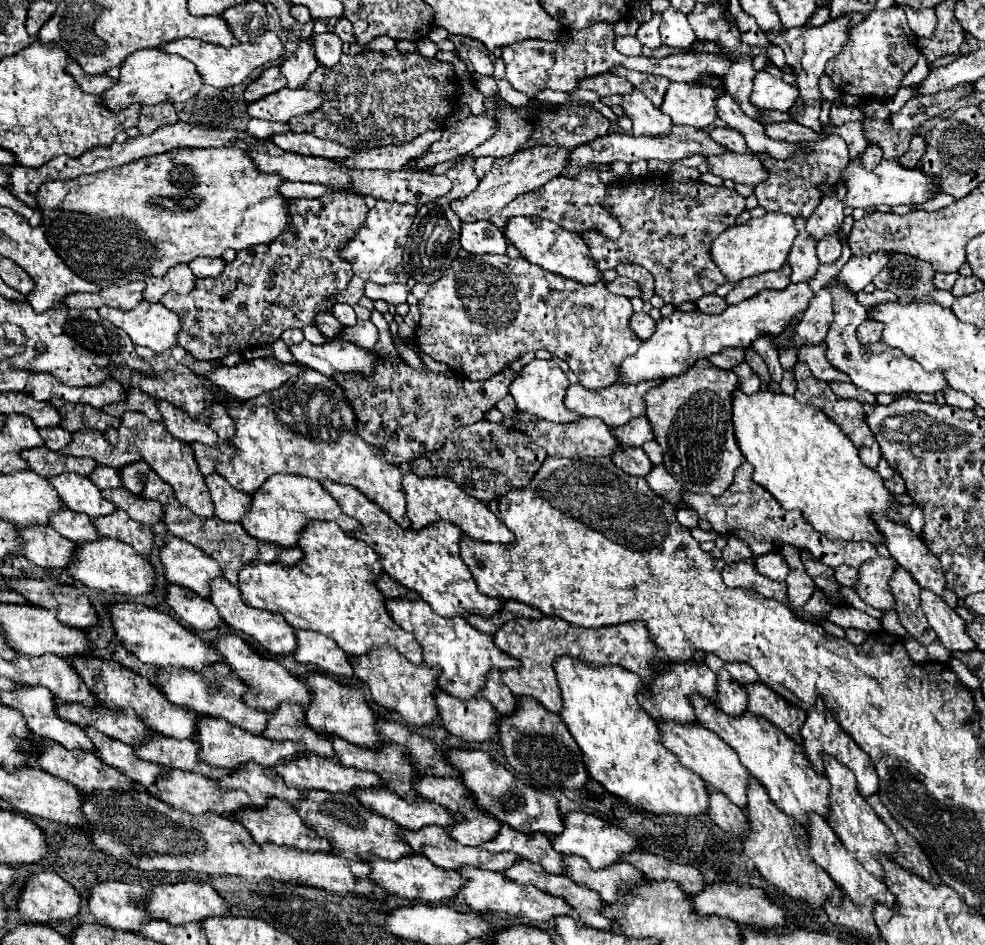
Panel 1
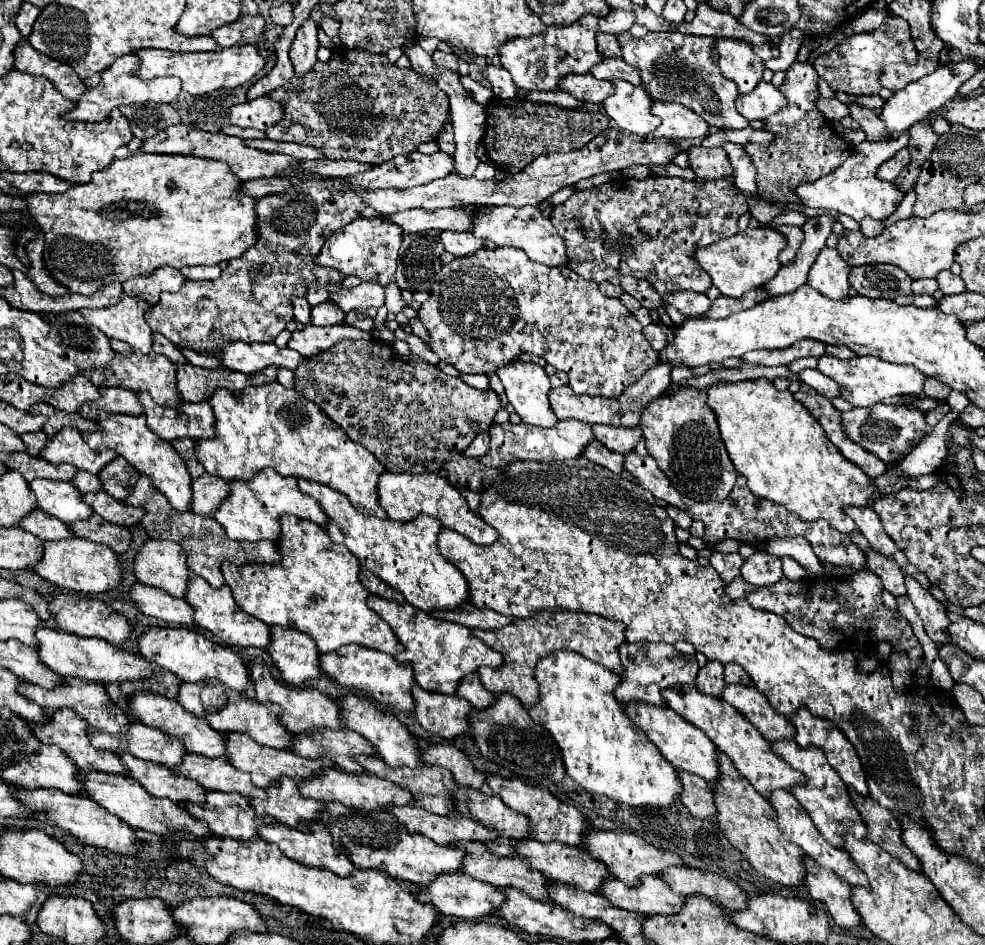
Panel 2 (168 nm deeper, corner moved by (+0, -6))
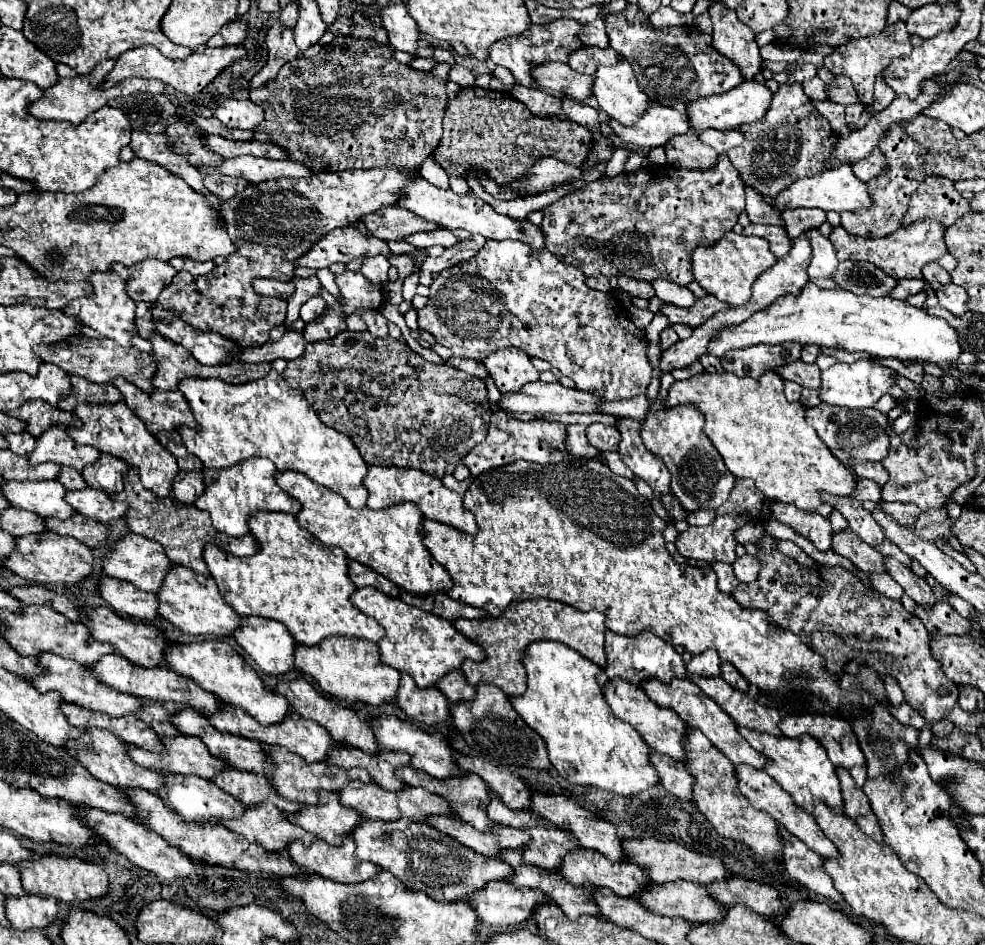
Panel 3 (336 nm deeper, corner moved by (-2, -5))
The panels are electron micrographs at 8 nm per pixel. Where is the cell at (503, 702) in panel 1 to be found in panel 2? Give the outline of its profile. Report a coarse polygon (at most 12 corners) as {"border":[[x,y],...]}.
{"border":[[476,672],[460,680],[456,696],[482,710],[496,698],[480,684]]}

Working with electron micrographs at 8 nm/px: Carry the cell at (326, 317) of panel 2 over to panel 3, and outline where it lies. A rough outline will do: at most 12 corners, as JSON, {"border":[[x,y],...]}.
{"border":[[320,295],[302,305],[300,319],[314,321],[326,309],[326,301]]}

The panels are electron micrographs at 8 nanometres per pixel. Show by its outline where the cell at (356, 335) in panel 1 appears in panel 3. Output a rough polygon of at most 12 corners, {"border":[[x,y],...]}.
{"border":[[286,331],[278,341],[242,349],[238,361],[272,363],[302,357],[302,331]]}

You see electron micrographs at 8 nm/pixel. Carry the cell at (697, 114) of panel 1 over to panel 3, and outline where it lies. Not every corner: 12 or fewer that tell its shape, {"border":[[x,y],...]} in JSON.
{"border":[[654,105],[638,123],[608,121],[626,145],[660,147],[692,131],[676,109]]}

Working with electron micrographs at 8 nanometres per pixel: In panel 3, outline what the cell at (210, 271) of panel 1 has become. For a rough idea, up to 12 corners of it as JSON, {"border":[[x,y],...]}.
{"border":[[184,257],[170,261],[176,269],[192,275],[208,275],[214,261],[190,261]]}

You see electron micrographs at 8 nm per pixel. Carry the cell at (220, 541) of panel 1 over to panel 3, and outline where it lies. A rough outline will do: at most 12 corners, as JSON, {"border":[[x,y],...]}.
{"border":[[140,483],[124,487],[130,531],[162,543],[172,563],[210,577],[206,545],[234,557],[254,535],[218,533],[210,515]]}

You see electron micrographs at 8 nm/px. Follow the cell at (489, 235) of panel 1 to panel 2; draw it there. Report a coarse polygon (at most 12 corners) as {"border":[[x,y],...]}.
{"border":[[442,232],[444,250],[458,256],[484,248],[470,232]]}

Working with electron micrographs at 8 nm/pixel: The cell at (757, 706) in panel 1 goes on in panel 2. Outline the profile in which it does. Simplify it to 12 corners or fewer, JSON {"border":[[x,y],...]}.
{"border":[[726,684],[720,698],[766,740],[794,736],[754,686]]}

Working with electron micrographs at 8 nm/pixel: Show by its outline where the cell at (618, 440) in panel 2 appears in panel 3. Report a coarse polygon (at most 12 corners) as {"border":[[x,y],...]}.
{"border":[[612,425],[586,427],[590,445],[600,451],[618,451],[620,431]]}

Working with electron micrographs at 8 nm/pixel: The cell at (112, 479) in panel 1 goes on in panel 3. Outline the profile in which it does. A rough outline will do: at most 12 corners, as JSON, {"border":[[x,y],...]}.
{"border":[[64,467],[58,481],[68,491],[86,489],[88,483],[74,467]]}

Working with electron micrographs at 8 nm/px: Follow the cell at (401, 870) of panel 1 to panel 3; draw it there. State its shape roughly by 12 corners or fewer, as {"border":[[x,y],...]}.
{"border":[[508,881],[466,897],[478,921],[496,927],[530,919],[544,897]]}

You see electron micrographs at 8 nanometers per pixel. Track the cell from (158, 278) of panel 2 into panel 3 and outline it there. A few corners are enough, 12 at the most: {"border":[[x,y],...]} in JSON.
{"border":[[146,259],[134,267],[112,265],[134,301],[152,303],[176,269]]}

